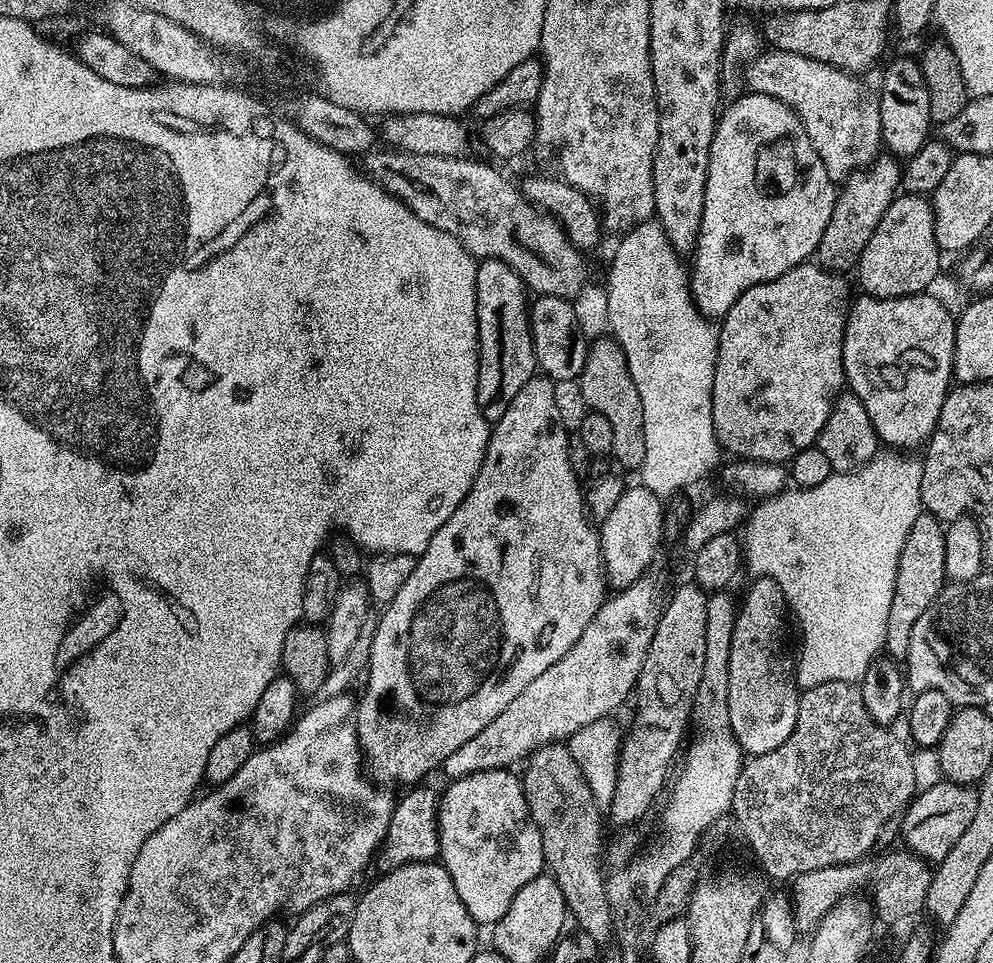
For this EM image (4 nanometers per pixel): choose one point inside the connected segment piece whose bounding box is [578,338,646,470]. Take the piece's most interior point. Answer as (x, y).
(605, 384)

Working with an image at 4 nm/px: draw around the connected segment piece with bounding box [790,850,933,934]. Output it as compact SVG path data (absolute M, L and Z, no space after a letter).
M899 850L892 852L885 860L872 860L873 858L861 858L850 864L838 866L826 866L822 870L810 870L803 872L801 876L791 881L790 899L792 901L792 913L796 919L796 927L801 933L808 934L819 924L820 919L840 901L843 896L851 896L867 883L872 887L870 903L875 915L880 916L886 923L892 924L895 920L904 920L917 911L923 909L926 902L926 894L930 890L933 865L916 856L913 852Z

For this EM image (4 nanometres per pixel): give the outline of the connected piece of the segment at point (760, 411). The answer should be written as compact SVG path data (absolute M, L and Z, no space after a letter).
M805 262L786 270L778 278L770 282L762 282L758 286L750 286L736 299L734 306L719 321L718 354L716 355L716 369L714 370L714 390L712 391L712 413L714 414L714 430L716 440L725 453L733 452L733 457L740 460L753 460L762 463L787 465L802 450L813 447L819 441L820 431L826 426L826 418L830 418L832 401L845 387L844 363L842 362L842 342L848 321L848 310L854 292L848 289L845 277L839 272L833 272L816 262Z

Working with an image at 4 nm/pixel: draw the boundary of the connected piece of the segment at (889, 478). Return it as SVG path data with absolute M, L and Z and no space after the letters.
M880 450L870 462L866 462L853 472L833 472L826 482L818 482L813 488L797 488L783 490L774 496L761 499L760 504L748 513L746 527L742 532L742 544L746 549L746 568L752 571L753 577L769 576L782 586L782 593L787 600L791 615L796 615L804 623L804 645L798 653L798 681L801 689L822 686L822 682L846 682L856 684L866 674L870 662L881 655L886 638L886 618L890 618L890 602L898 574L898 558L902 558L902 546L906 543L906 534L910 534L910 526L914 526L914 518L922 511L922 470L923 463L919 459L907 460L907 455L896 450Z

